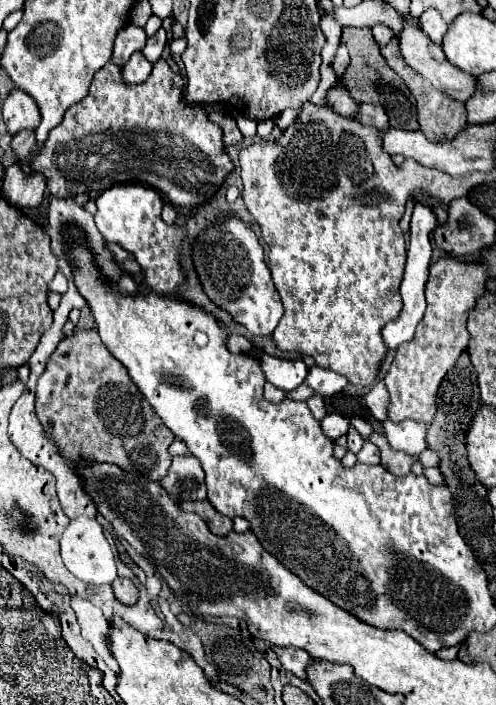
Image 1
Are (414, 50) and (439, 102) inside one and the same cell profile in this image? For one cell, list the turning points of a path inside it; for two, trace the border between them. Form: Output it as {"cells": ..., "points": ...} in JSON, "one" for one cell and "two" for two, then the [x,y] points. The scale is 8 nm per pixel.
{"cells":"two","points":[[397,41],[399,51],[402,53],[406,64],[413,71],[416,71],[424,79],[424,82],[459,100]]}

